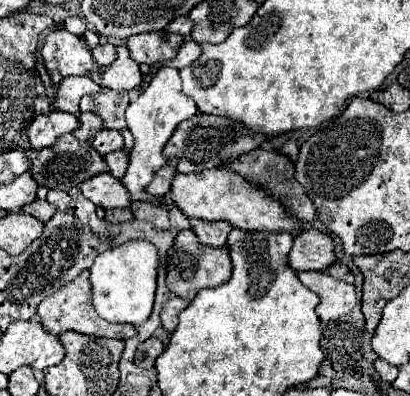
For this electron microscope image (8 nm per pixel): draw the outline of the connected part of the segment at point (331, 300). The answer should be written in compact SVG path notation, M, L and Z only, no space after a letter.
M298 272L300 282L320 296L320 304L316 306L316 314L322 322L338 320L356 304L356 292L352 284L332 278L328 272Z

